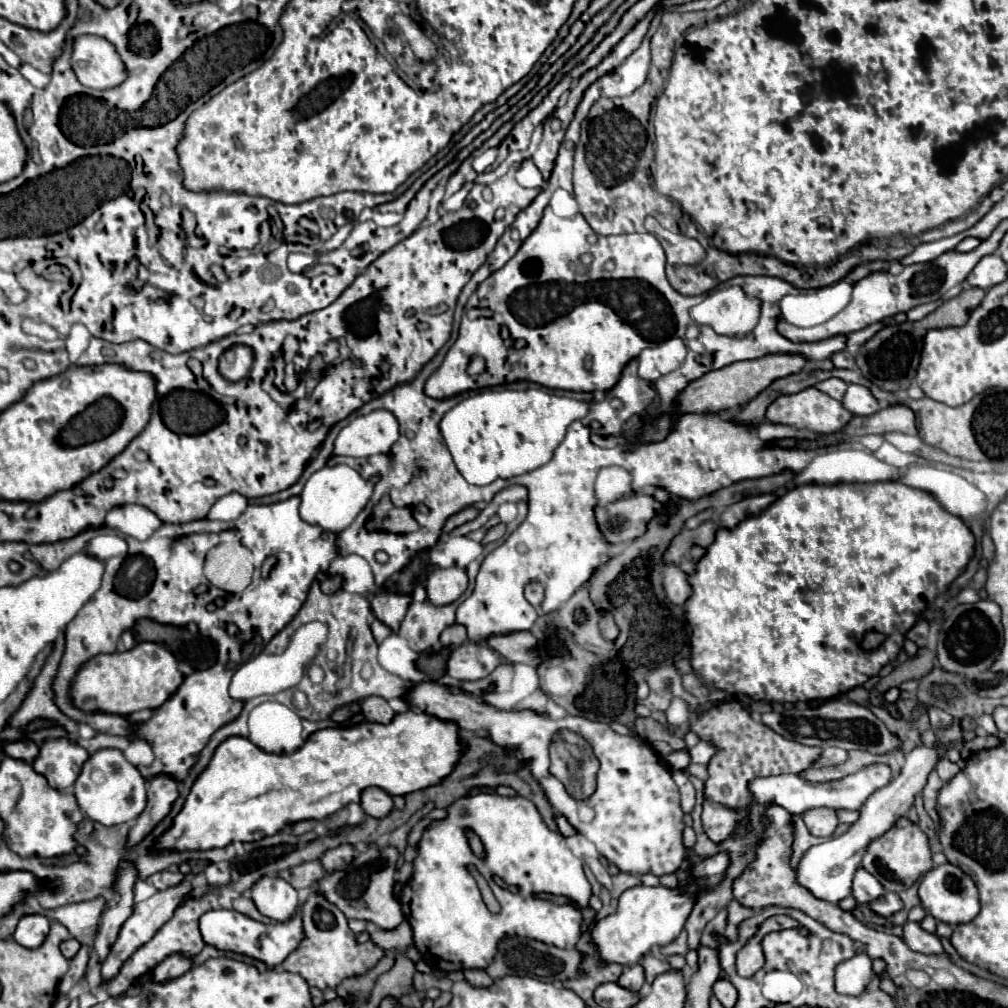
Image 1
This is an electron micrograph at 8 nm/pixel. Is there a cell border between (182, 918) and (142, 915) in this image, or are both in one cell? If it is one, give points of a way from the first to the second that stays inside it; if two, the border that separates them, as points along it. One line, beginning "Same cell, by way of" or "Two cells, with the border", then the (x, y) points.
Two cells, with the border (133, 954), (135, 950), (138, 950), (143, 944), (151, 940), (157, 933), (157, 930), (173, 916), (173, 912), (183, 901)

